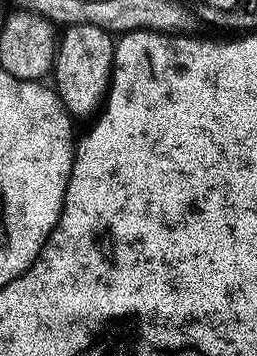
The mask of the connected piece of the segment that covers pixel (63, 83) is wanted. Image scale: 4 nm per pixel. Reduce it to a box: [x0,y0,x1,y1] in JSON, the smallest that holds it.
[53,24,116,119]

